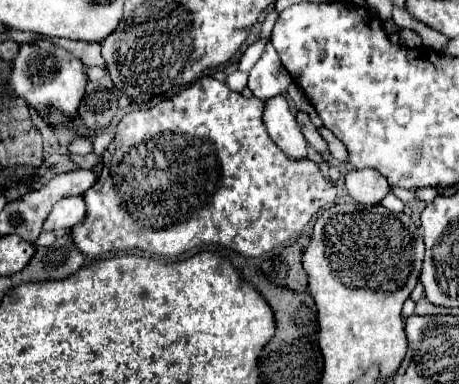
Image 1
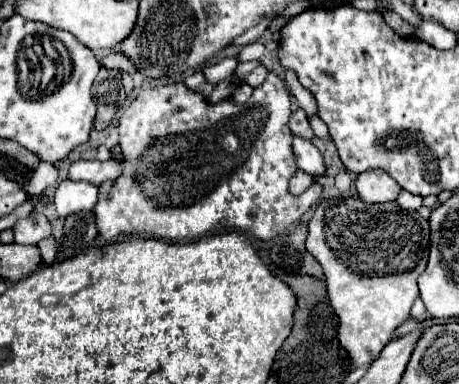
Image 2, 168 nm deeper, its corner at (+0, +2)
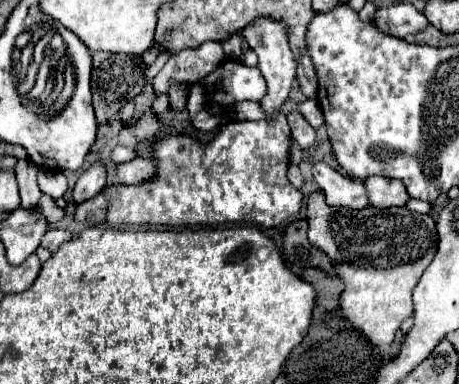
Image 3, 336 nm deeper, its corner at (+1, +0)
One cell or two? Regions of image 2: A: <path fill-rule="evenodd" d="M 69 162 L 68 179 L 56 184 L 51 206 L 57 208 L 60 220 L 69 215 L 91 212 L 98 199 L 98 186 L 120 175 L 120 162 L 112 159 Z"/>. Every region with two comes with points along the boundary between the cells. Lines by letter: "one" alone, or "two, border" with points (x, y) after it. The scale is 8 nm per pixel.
A: two, border (67, 179), (86, 181), (97, 186)

